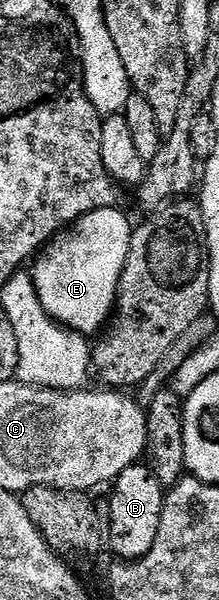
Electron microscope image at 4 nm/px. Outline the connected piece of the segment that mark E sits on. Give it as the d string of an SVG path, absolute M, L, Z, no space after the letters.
M109 206L88 212L69 228L55 234L42 247L33 263L36 296L40 296L44 312L77 334L97 335L111 321L114 313L118 281L124 272L132 233L132 222L120 211Z

